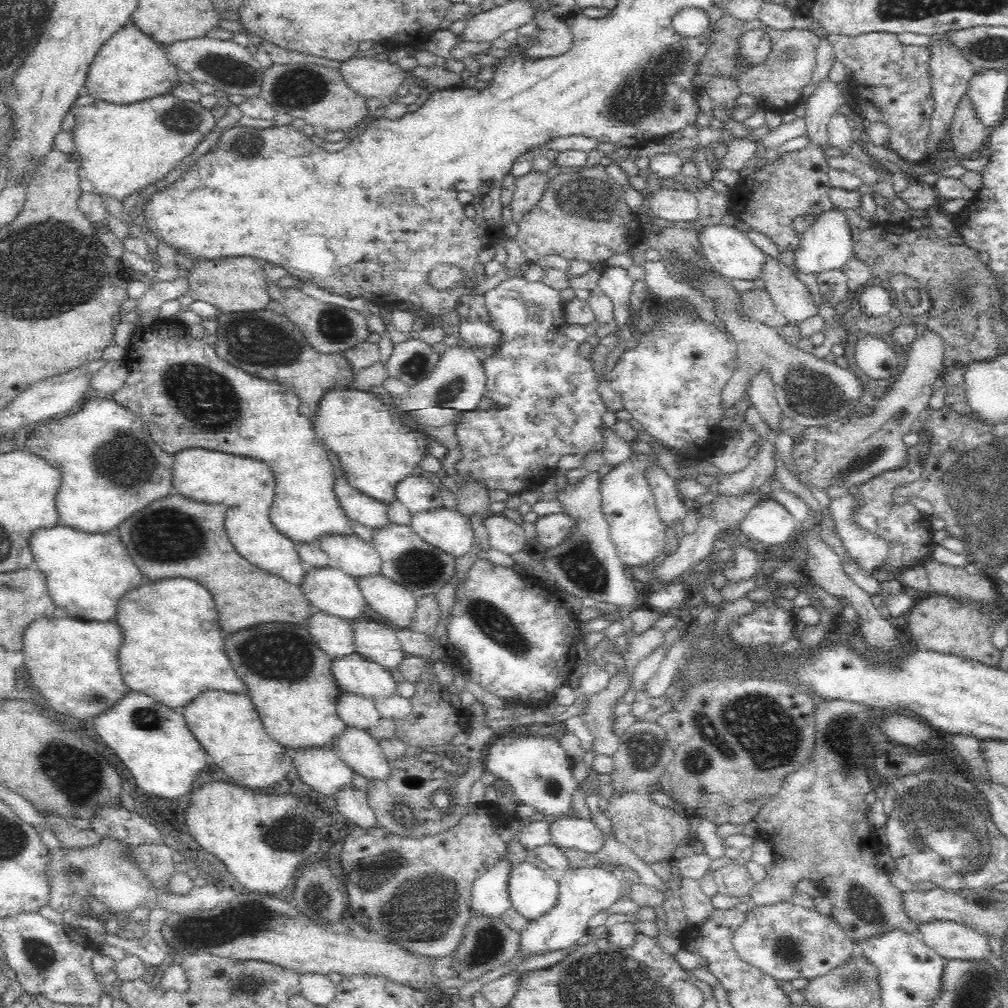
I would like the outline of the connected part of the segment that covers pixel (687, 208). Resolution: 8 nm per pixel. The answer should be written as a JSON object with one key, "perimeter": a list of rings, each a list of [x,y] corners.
{"perimeter":[[[662,187],[651,195],[648,201],[645,202],[645,207],[650,209],[650,214],[658,218],[658,222],[676,223],[694,221],[700,214],[699,205],[695,199],[696,195],[683,190],[672,190],[667,187]]]}

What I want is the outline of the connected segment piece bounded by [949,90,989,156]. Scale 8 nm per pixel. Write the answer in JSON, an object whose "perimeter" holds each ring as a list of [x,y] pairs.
{"perimeter":[[[966,90],[958,104],[953,116],[951,131],[949,132],[950,142],[953,144],[954,154],[968,155],[980,150],[987,142],[989,130],[976,120],[973,102]]]}

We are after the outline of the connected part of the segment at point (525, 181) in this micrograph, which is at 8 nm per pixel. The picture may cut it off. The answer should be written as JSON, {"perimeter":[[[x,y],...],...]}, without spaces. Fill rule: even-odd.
{"perimeter":[[[534,170],[523,177],[516,178],[515,190],[508,206],[515,222],[519,223],[526,214],[530,214],[532,210],[538,208],[549,181],[549,177],[545,173]]]}

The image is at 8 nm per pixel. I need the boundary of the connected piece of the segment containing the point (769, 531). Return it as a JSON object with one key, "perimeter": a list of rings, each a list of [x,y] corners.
{"perimeter":[[[762,498],[738,525],[752,542],[763,546],[787,542],[797,526],[794,515],[772,498]]]}

